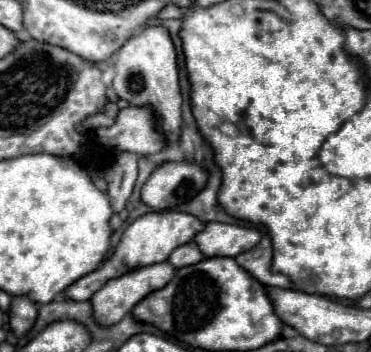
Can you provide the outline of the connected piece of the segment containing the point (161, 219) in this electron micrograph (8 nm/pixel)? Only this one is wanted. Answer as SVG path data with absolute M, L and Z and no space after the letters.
M162 210L162 212L148 212L140 218L136 218L122 234L120 244L116 246L114 254L94 272L86 274L84 278L76 280L68 290L66 296L70 300L90 300L90 296L100 290L108 280L116 278L116 272L120 272L122 266L126 268L144 268L144 266L152 266L152 264L160 264L168 260L168 254L172 254L172 250L176 246L188 244L200 230L204 228L204 222L200 222L196 216L192 214L184 214L184 212L176 212L176 210Z

